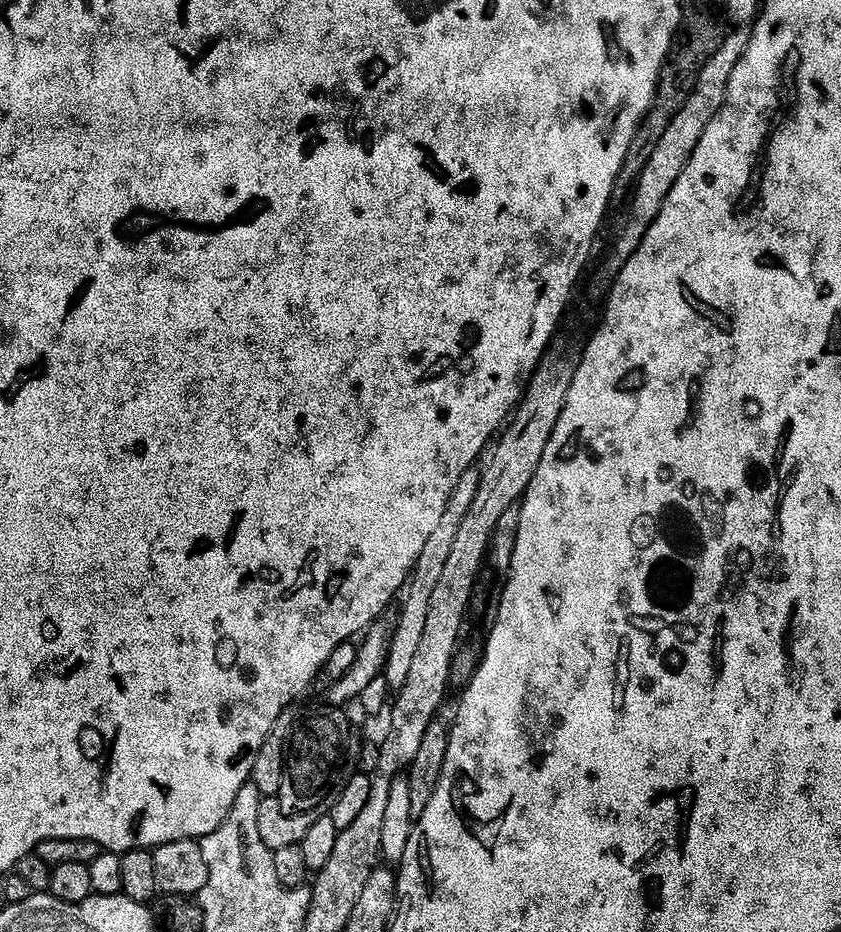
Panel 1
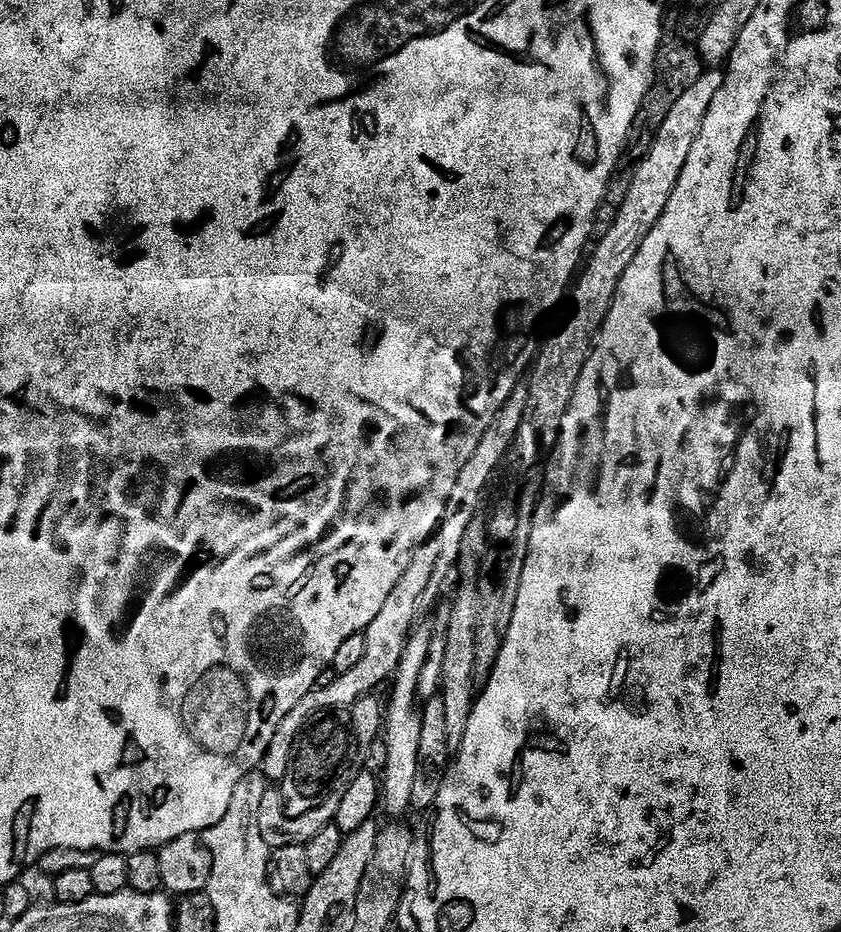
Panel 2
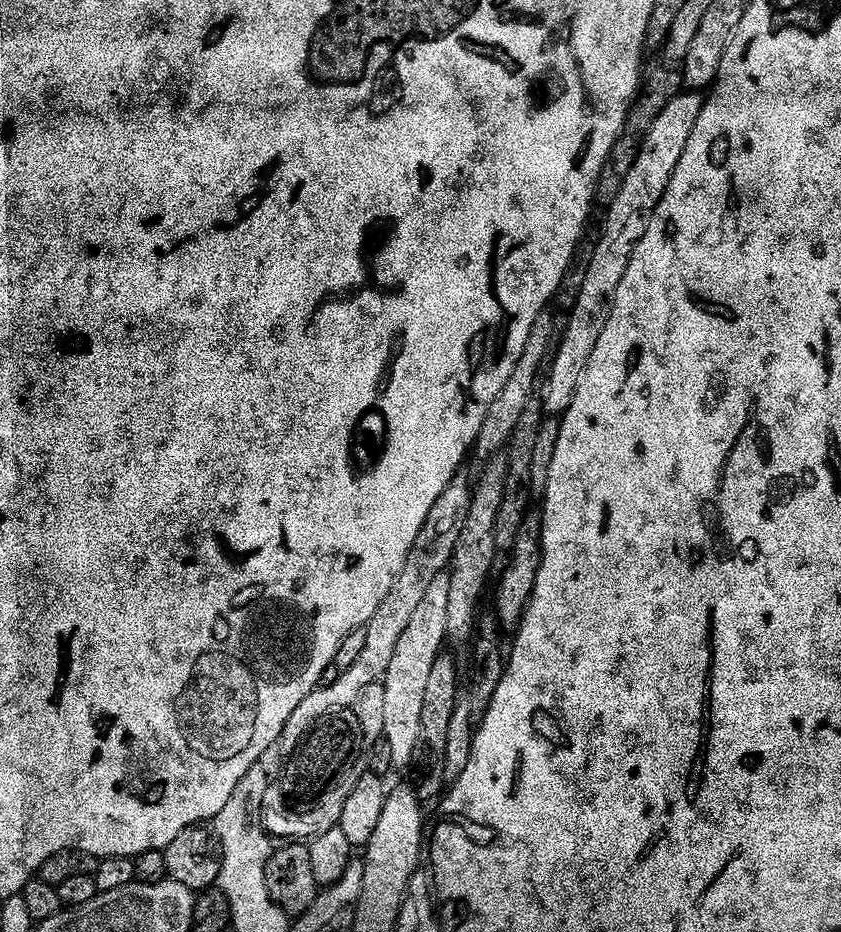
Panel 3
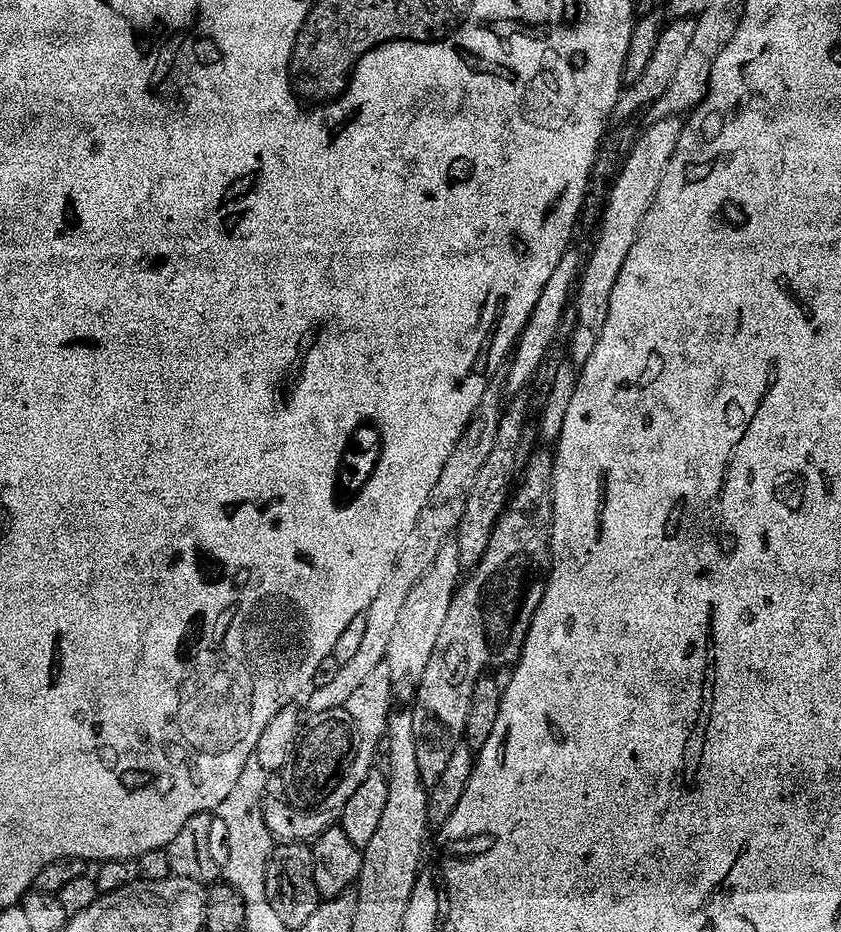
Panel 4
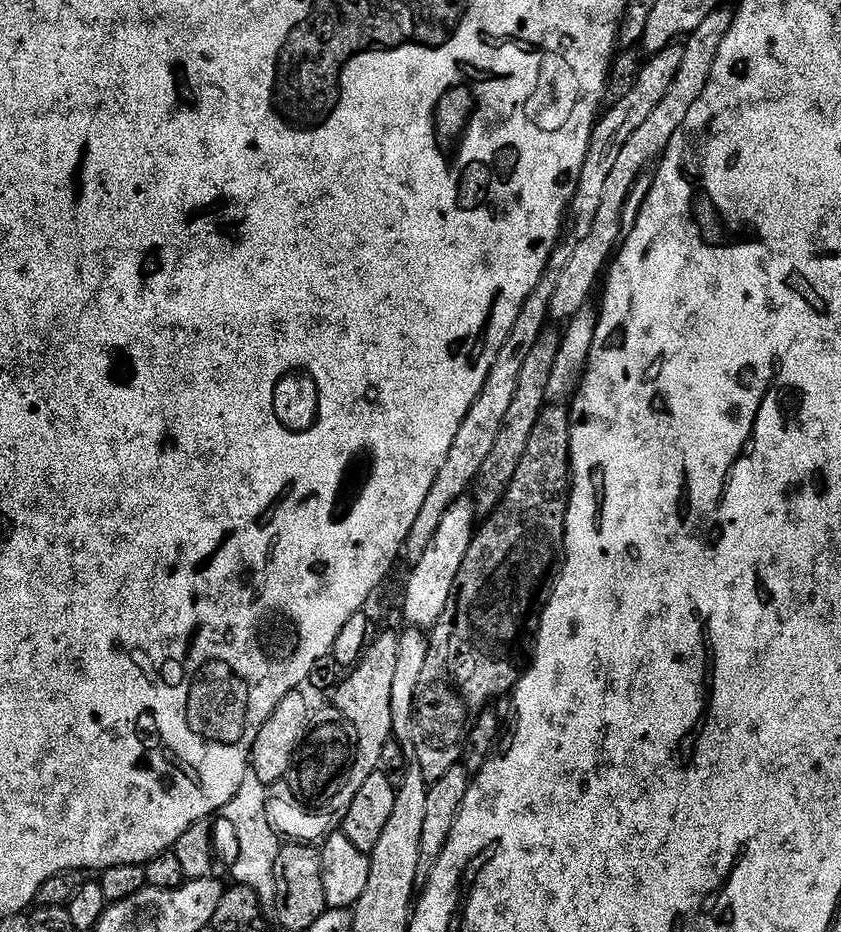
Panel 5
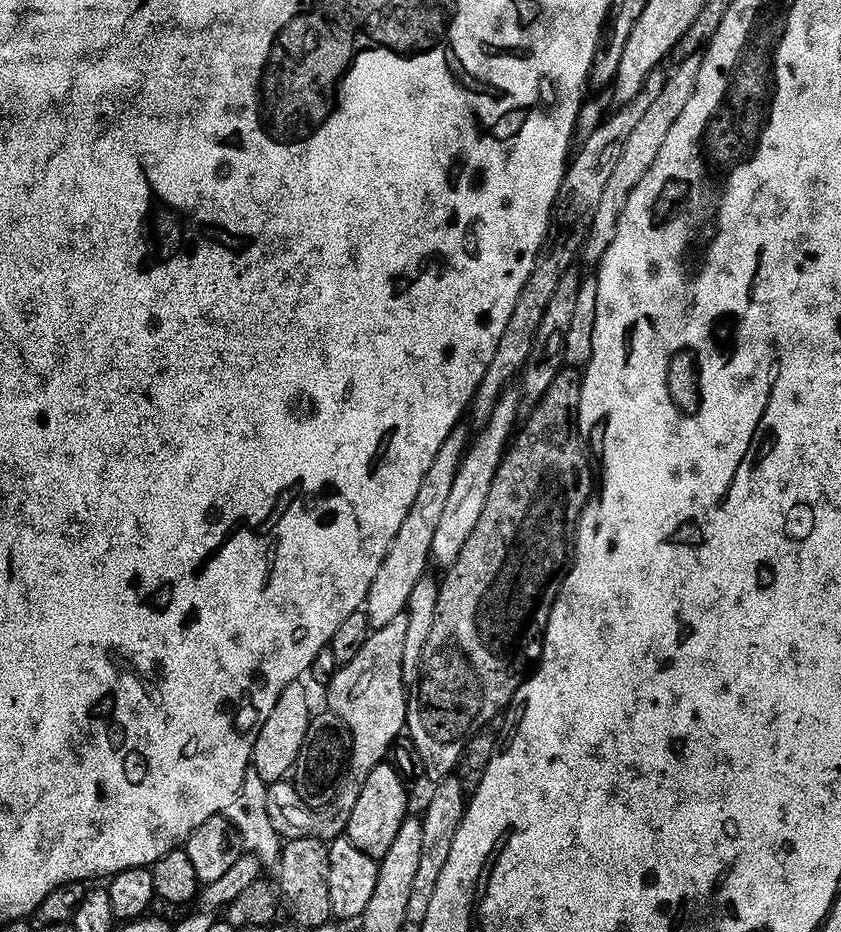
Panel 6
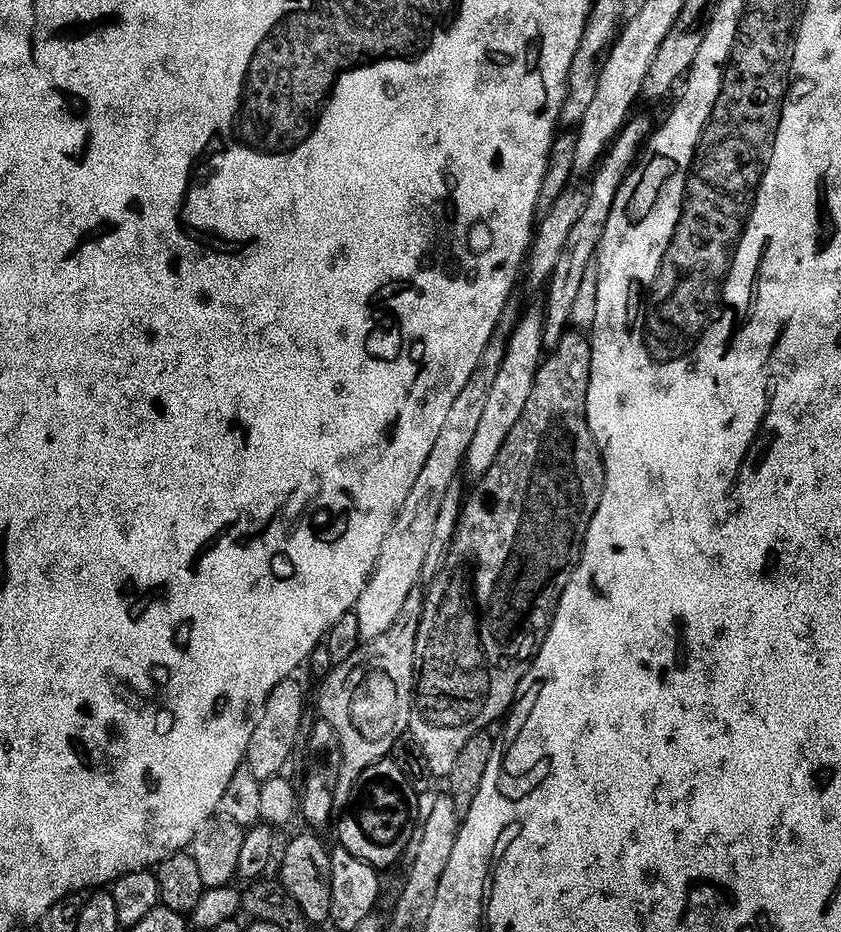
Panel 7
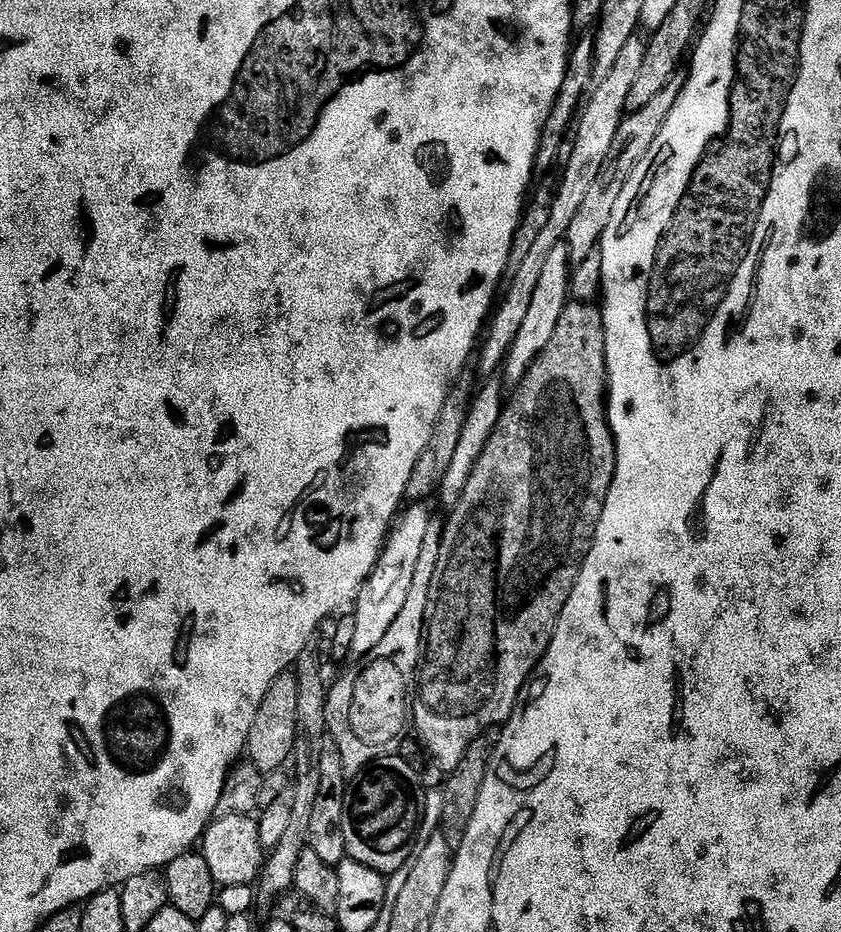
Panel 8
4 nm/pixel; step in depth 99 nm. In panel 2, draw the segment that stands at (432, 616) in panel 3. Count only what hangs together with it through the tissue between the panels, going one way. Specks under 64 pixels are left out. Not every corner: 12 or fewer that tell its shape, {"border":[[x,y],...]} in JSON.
{"border":[[417,627],[382,720],[380,808],[411,809],[418,775],[418,678],[433,629]]}

